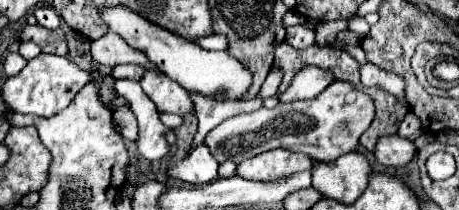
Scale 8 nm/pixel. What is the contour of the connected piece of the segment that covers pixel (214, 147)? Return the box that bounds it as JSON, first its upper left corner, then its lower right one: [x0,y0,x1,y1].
[204,81,374,163]

